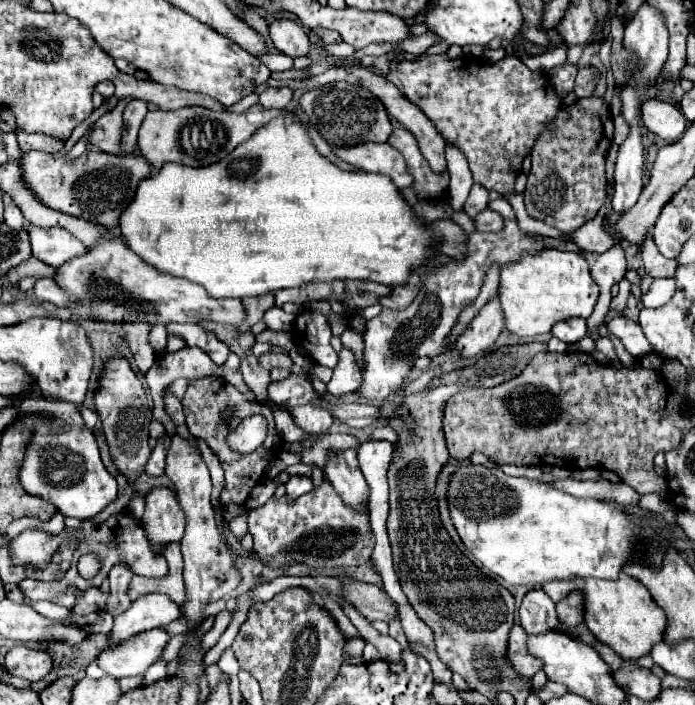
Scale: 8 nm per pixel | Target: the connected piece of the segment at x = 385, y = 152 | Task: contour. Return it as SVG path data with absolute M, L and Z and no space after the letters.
M357 144L355 148L331 146L331 150L337 158L355 166L357 170L389 176L399 190L413 184L413 178L405 168L403 156L389 144Z

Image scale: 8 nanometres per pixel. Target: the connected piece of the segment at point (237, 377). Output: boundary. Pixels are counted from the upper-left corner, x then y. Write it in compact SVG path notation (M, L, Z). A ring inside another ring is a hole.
M185 346L183 350L179 350L179 352L175 352L175 354L165 354L165 358L163 358L163 360L157 360L157 362L155 362L155 364L153 364L153 366L147 370L147 374L145 374L145 378L147 378L147 384L149 384L149 390L151 390L151 398L153 398L154 403L152 410L153 419L159 420L165 426L167 433L175 434L176 426L169 415L165 412L162 398L163 390L165 390L165 388L167 388L171 382L175 382L177 378L205 378L210 376L222 377L228 380L239 391L246 395L247 398L259 404L254 393L245 384L242 374L239 370L229 370L227 372L223 372L218 365L211 364L209 356L207 356L203 350Z

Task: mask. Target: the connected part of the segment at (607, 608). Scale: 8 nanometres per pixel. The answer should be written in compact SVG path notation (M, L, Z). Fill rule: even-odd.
M619 572L619 580L595 580L595 578L571 578L583 596L583 622L597 640L611 646L621 658L637 660L651 652L651 648L663 640L665 612L653 602L651 594L633 576Z

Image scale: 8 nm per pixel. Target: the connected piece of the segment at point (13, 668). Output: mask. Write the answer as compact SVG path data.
M15 646L5 656L5 670L11 676L19 676L29 682L35 682L41 680L51 670L51 658L45 650Z

